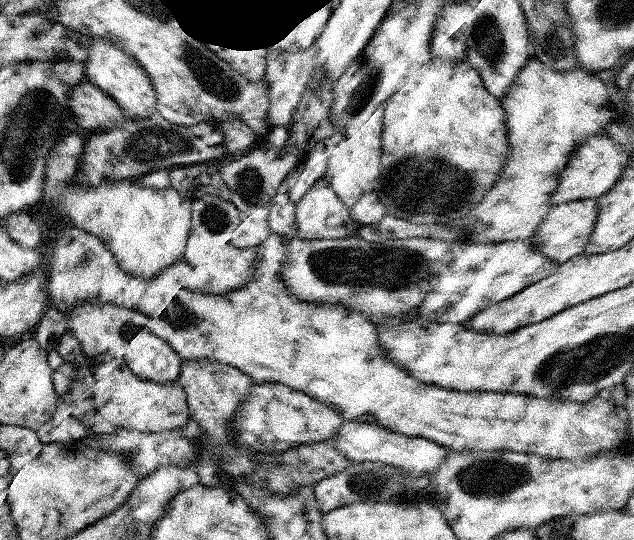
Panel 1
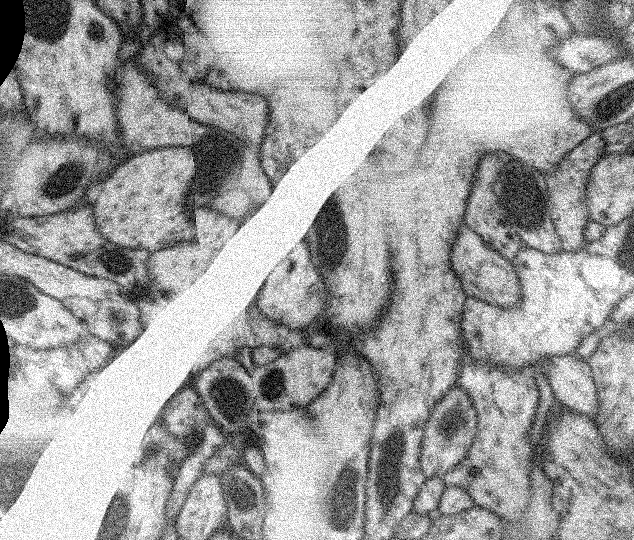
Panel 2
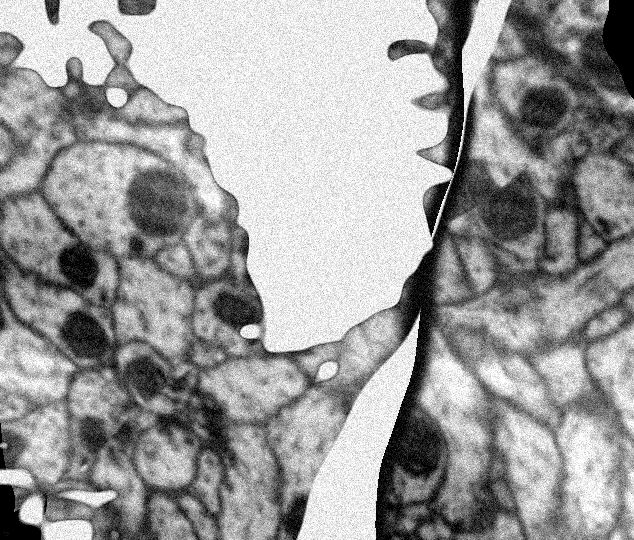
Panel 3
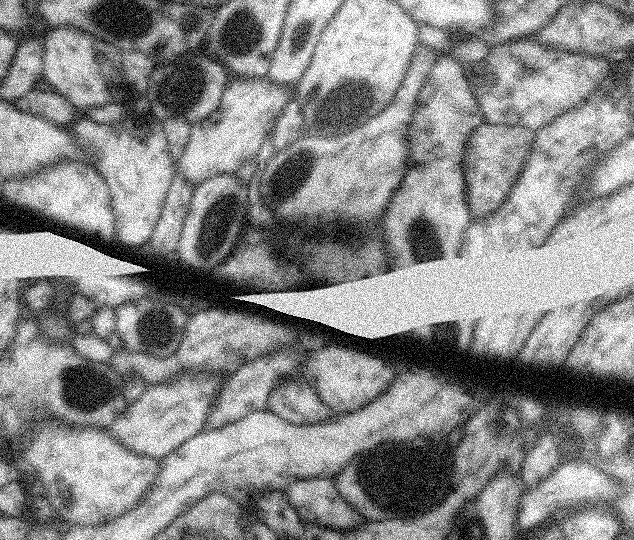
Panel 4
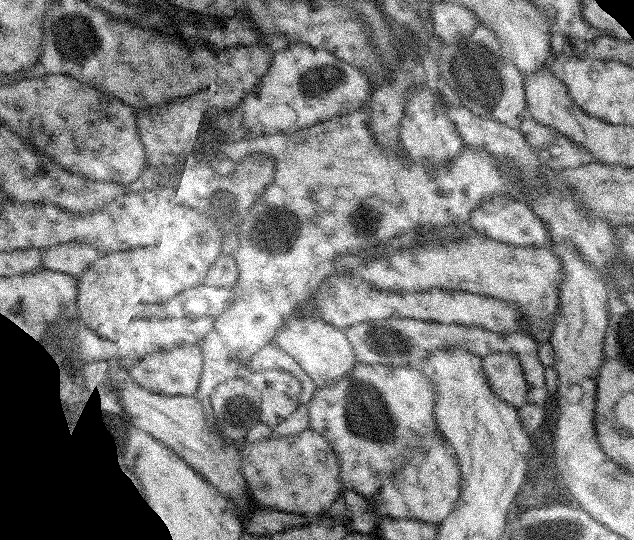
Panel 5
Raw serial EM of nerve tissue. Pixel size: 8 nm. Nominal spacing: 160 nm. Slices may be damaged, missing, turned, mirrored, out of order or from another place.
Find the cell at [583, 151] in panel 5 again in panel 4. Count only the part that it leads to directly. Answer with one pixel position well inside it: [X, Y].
[321, 504]

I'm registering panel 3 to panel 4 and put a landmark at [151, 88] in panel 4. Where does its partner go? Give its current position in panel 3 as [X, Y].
[169, 397]

